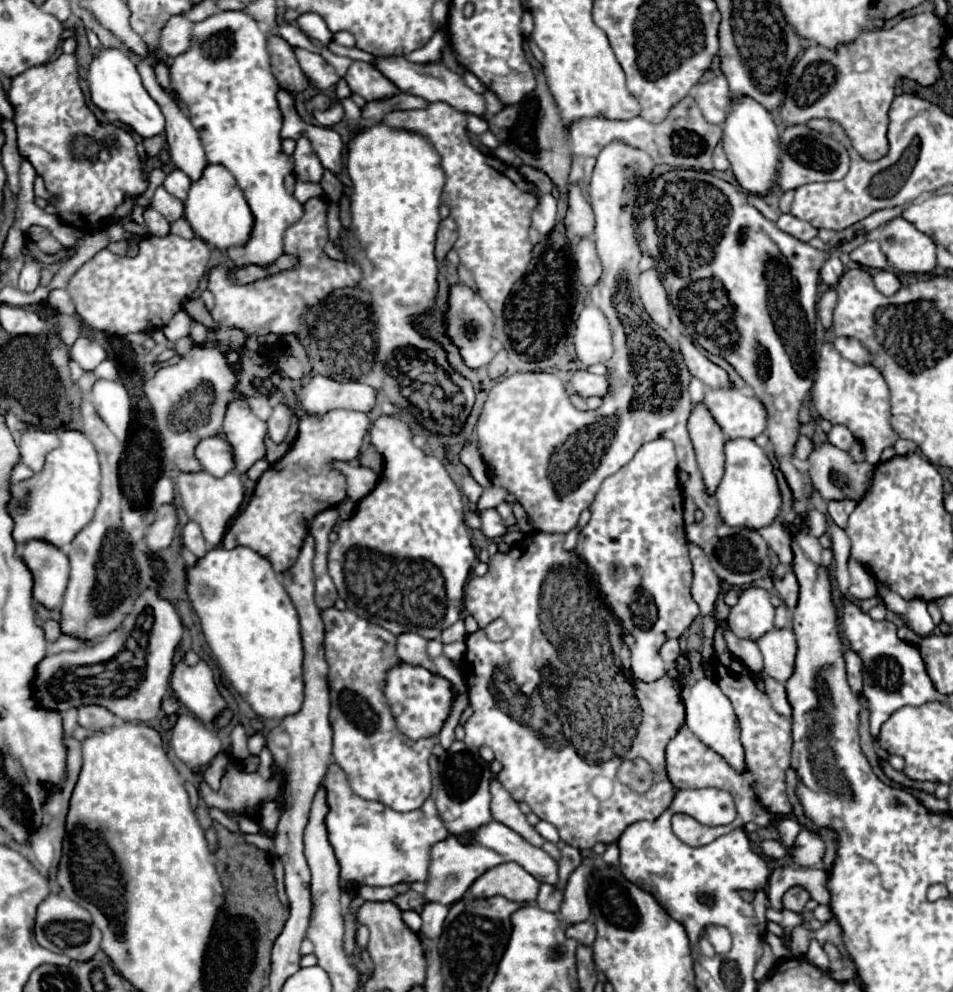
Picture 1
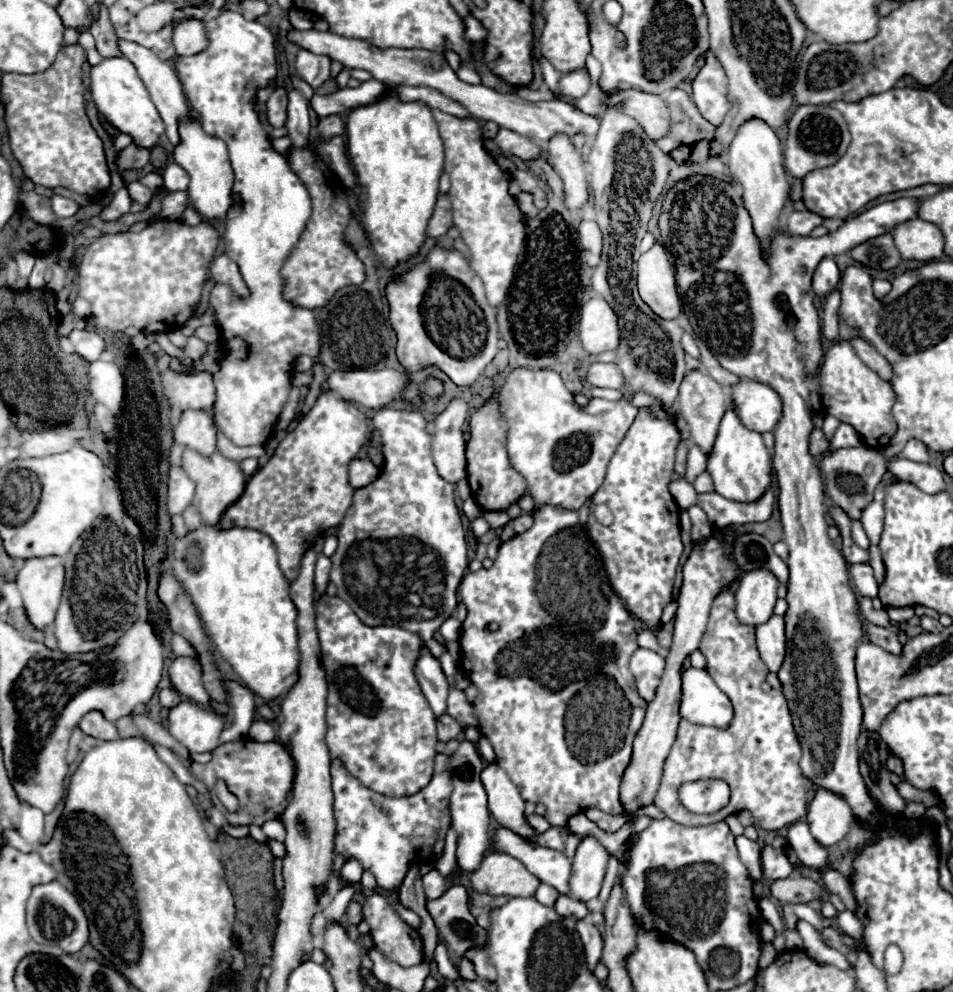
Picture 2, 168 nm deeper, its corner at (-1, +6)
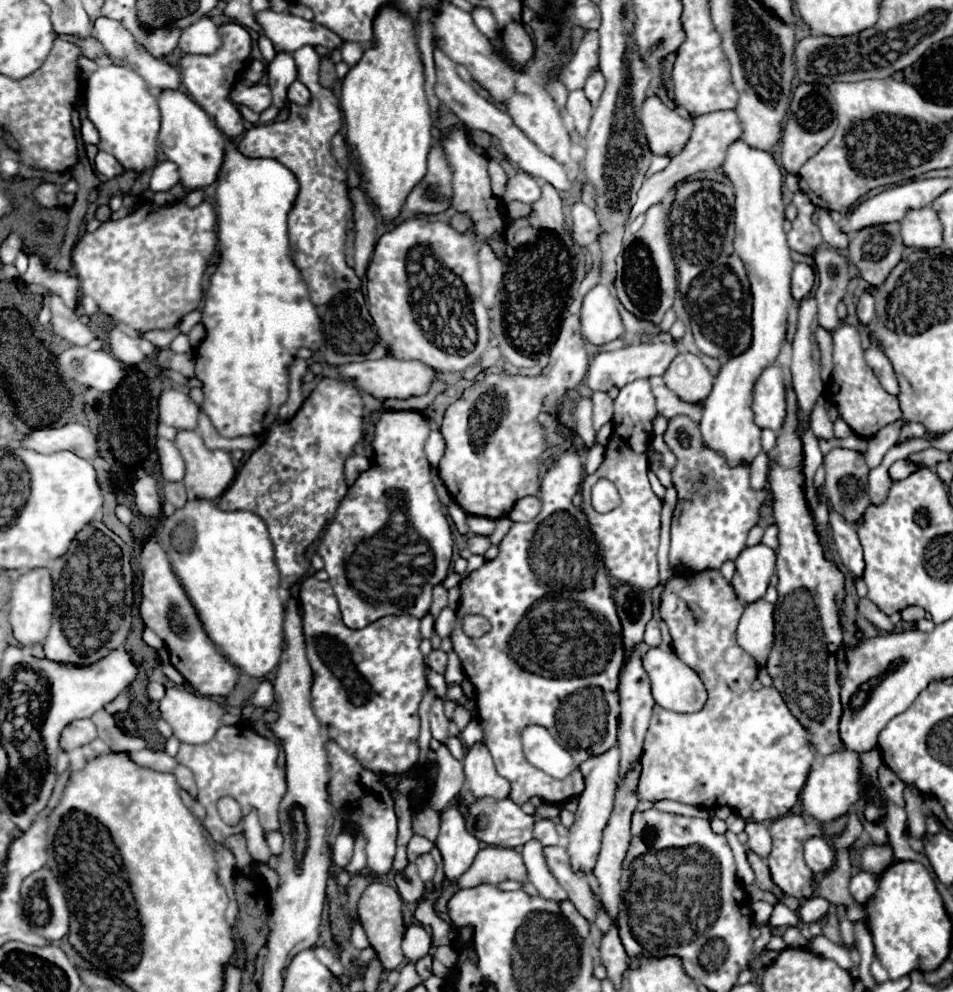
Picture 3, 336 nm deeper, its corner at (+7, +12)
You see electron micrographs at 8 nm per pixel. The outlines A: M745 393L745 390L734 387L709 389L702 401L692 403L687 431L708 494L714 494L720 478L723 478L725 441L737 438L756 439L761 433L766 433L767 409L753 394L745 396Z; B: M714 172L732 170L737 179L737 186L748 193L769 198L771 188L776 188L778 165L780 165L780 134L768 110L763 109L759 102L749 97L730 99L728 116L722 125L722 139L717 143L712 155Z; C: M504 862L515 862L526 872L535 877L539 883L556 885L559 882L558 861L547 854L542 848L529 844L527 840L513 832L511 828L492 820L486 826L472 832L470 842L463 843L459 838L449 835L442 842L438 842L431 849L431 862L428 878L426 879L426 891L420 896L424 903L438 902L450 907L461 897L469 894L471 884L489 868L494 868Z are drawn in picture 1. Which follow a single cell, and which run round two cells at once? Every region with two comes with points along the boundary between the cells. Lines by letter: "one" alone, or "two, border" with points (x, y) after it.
A: two, border (701, 401), (706, 405), (726, 439)
B: two, border (721, 140), (723, 153), (730, 168)
C: one

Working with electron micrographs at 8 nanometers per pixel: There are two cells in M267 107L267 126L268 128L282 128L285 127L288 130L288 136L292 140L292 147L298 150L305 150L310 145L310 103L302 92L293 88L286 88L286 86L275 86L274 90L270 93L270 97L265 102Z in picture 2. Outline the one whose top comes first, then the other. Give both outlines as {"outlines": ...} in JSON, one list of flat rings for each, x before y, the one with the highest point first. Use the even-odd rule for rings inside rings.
{"outlines":[[[275,86,267,98,267,126,268,128,282,128,286,125,288,116,288,93,286,86]],[[290,88,288,93,288,116,285,128,292,140,292,147,305,150,310,145,310,103,302,92]]]}

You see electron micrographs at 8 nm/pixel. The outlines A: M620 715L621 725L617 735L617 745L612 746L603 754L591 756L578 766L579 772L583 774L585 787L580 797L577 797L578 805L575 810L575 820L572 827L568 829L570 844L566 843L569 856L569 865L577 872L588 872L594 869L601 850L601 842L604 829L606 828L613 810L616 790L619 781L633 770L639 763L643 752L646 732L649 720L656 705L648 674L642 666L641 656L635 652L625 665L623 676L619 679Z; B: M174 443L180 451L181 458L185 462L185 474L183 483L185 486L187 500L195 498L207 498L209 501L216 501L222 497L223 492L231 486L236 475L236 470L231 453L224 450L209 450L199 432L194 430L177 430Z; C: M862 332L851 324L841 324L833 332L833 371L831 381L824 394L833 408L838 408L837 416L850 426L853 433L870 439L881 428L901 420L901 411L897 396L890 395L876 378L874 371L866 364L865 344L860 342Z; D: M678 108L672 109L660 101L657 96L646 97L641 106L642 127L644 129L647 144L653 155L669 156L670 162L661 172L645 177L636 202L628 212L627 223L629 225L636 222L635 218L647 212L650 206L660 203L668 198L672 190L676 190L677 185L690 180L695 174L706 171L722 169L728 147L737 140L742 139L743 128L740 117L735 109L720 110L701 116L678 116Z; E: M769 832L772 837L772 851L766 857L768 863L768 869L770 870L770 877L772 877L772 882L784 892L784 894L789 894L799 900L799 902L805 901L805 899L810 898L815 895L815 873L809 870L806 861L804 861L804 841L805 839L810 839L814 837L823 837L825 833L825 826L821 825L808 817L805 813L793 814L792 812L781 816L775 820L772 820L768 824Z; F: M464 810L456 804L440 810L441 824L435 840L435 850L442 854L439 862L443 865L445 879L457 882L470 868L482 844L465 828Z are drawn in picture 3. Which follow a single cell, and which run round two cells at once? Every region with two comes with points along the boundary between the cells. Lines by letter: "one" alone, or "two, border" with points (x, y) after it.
A: two, border (616, 745), (619, 747), (620, 753), (618, 762), (618, 777), (620, 779)
B: one
C: one
D: two, border (690, 117), (692, 129), (689, 137), (680, 151), (671, 158)
E: one
F: one

